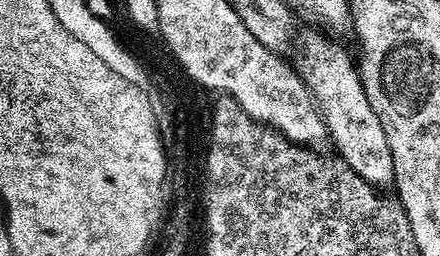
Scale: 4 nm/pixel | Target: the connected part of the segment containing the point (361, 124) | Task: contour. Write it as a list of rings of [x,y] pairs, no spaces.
[[[320,30],[317,31],[300,40],[299,47],[305,50],[305,56],[301,59],[299,74],[325,119],[331,141],[337,145],[336,154],[344,159],[352,171],[359,173],[363,181],[372,187],[385,189],[385,186],[394,182],[391,145],[387,145],[387,133],[383,133],[383,125],[379,125],[379,117],[375,117],[371,101],[367,101],[358,64],[337,44],[340,42],[336,38],[326,37]]]

